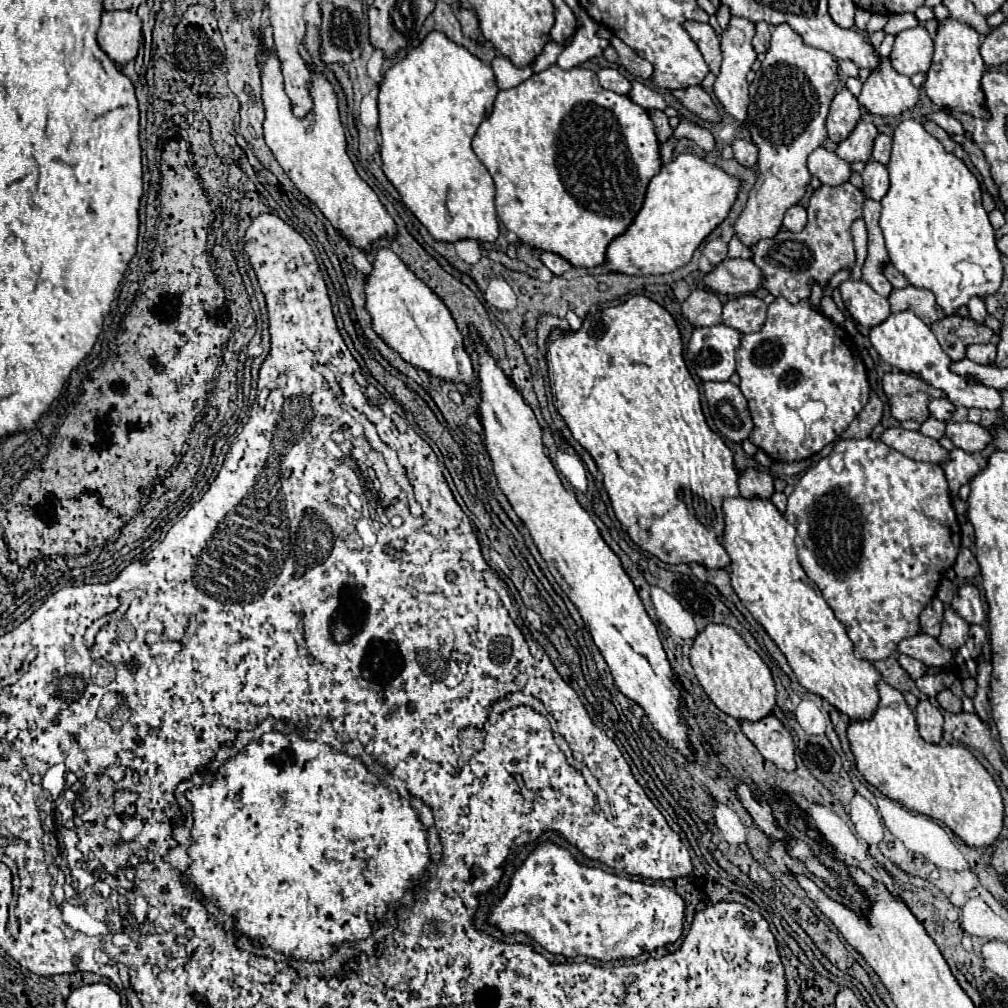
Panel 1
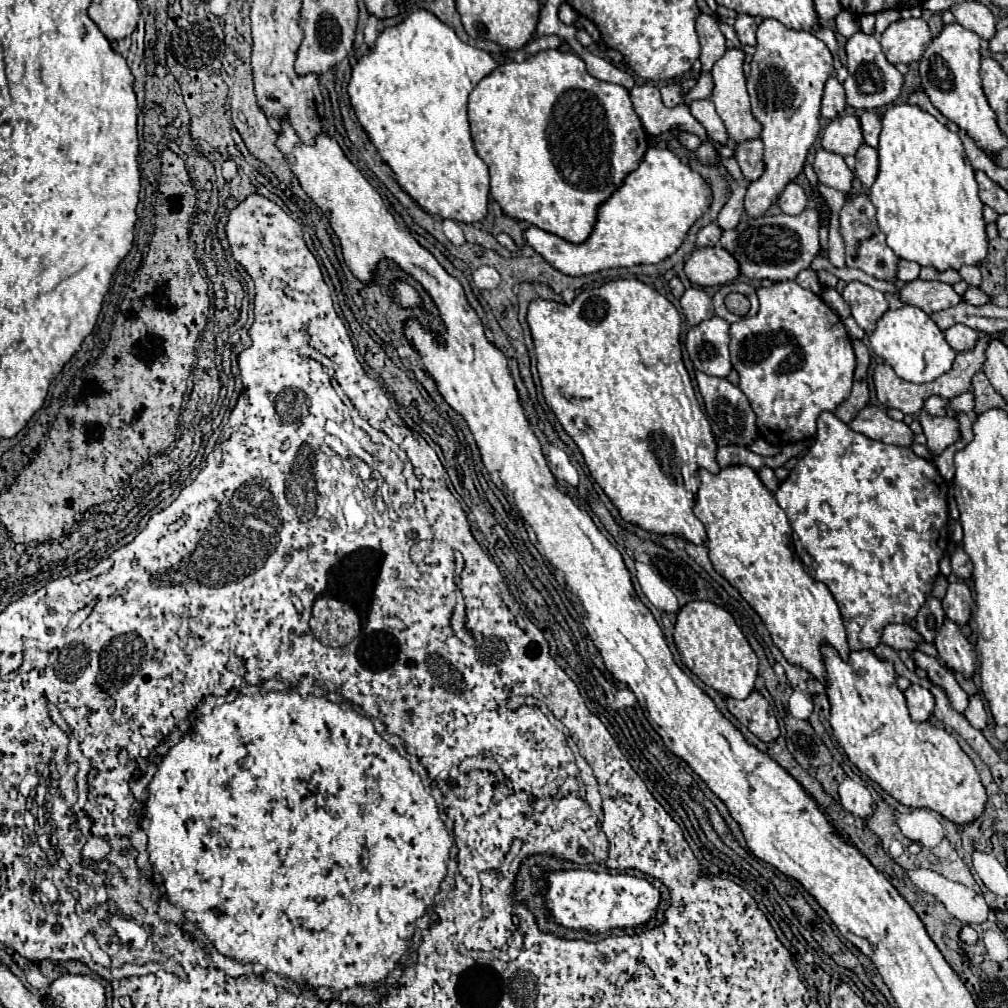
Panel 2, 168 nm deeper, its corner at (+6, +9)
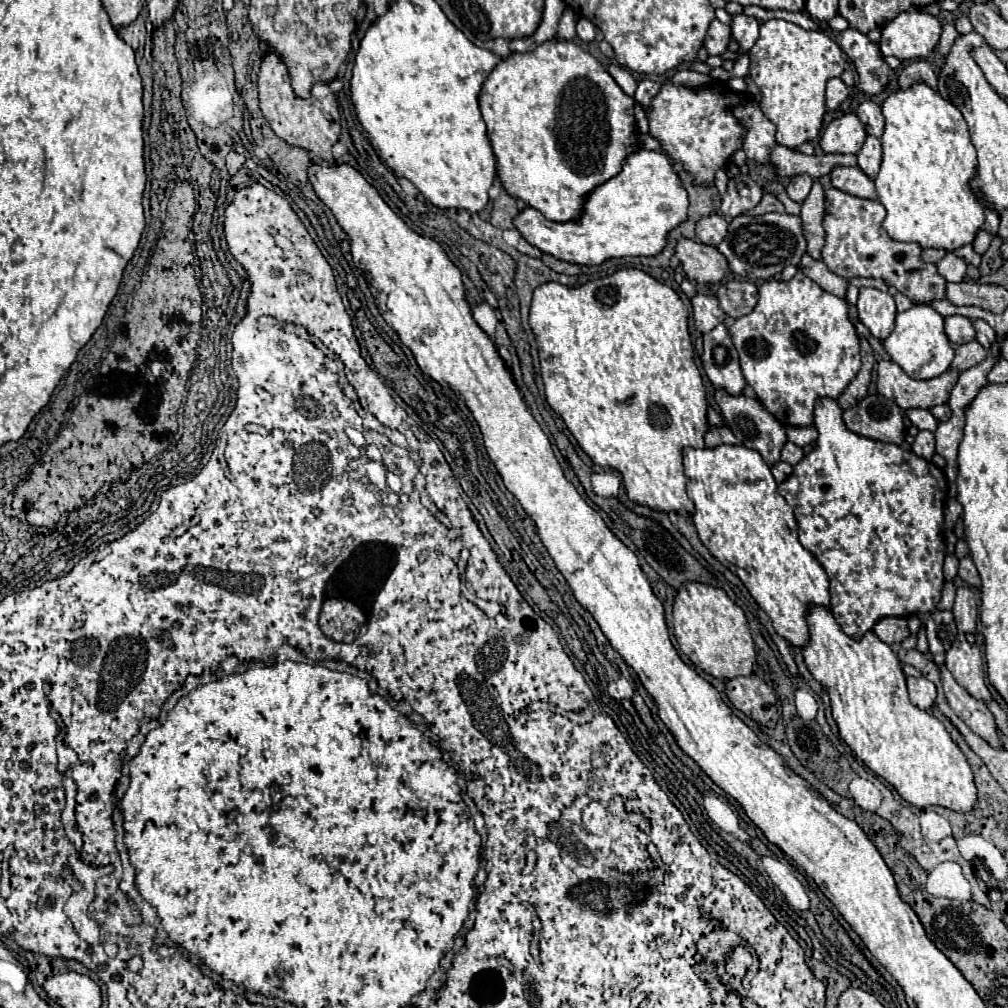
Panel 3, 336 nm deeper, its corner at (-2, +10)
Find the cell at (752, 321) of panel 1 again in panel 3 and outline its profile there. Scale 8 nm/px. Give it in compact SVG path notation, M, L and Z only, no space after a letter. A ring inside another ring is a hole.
M732 280L720 286L716 292L716 298L720 302L720 308L730 318L742 318L750 314L758 304L758 288L754 282L748 280Z

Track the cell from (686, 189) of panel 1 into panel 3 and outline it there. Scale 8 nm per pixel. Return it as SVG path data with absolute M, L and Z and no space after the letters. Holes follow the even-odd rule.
M638 150L630 154L622 166L622 172L614 178L610 178L606 184L600 184L584 204L584 214L578 222L550 222L534 208L526 208L520 212L514 220L518 232L536 248L542 252L554 256L556 260L564 260L570 264L580 266L598 266L604 260L610 258L622 258L622 256L656 256L666 248L668 232L678 228L682 222L688 220L688 192L684 188L682 178L674 170L670 158L666 152L654 152L654 150Z

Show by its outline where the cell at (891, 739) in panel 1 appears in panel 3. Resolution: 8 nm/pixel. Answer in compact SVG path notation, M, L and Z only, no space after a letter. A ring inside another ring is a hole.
M814 606L808 614L810 626L810 642L804 648L804 660L812 676L826 686L832 704L832 716L838 724L842 740L856 752L856 756L880 778L894 786L894 790L912 806L942 806L954 812L968 814L978 802L978 790L974 784L974 772L958 748L958 744L950 738L944 724L932 714L916 708L906 690L906 676L902 672L898 656L892 652L888 644L884 644L874 632L868 632L860 642L846 636L830 610L822 606Z

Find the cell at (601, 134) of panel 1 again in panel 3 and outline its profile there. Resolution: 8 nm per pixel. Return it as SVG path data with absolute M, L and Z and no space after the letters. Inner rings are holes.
M554 38L530 52L516 52L502 60L482 84L480 112L488 126L488 138L504 190L552 222L580 220L584 202L594 188L614 178L622 170L624 160L640 150L634 98L622 92L594 56L568 40Z

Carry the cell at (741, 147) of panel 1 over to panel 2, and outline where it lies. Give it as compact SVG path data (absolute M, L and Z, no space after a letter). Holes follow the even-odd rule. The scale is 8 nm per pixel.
M760 139L746 141L746 143L740 143L736 147L734 157L736 157L736 161L738 161L738 165L740 165L740 169L748 181L756 181L764 173L762 153L764 153L764 147L762 147Z

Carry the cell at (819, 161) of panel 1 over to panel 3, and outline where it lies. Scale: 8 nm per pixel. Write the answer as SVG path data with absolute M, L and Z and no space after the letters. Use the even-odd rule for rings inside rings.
M834 166L830 172L832 186L860 198L876 198L876 188L874 180L870 180L860 168L850 168L850 166Z

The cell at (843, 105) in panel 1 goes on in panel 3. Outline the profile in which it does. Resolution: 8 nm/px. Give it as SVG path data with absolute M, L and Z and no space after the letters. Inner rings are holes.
M830 78L826 84L826 108L836 110L850 96L850 88L840 78Z

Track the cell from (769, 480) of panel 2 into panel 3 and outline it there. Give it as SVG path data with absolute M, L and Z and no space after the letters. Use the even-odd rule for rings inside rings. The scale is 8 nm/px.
M716 390L714 398L716 398L718 406L720 406L720 412L724 416L726 426L732 430L732 434L738 438L738 442L744 444L746 448L752 448L752 450L760 452L760 456L764 458L764 462L770 468L774 464L778 464L782 444L786 442L786 432L784 432L782 424L778 424L778 420L774 420L774 416L770 416L766 412L766 408L762 408L762 404L756 398L746 398L744 394L732 396L732 394L726 394L724 390Z

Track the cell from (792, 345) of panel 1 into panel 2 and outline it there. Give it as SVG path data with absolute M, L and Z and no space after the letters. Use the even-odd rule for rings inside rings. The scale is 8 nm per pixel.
M796 281L760 287L758 301L760 309L754 317L744 317L730 325L730 355L740 375L740 389L758 417L756 425L760 437L772 445L784 447L786 443L814 437L818 415L822 411L834 411L850 395L856 357L840 317L816 293L802 289Z

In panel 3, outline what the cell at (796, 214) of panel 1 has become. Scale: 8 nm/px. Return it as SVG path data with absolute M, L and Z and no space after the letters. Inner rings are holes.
M796 176L796 178L790 180L790 184L788 184L786 190L788 190L788 196L794 202L802 204L806 200L806 196L810 194L810 188L812 188L812 178L810 176Z

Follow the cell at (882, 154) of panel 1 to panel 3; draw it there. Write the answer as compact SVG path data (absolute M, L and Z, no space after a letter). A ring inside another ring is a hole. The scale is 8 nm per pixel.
M872 100L862 102L860 108L858 108L858 118L862 120L868 134L872 134L876 138L882 138L886 122L884 122L884 116L882 116L882 110L880 110L878 104L874 104Z

